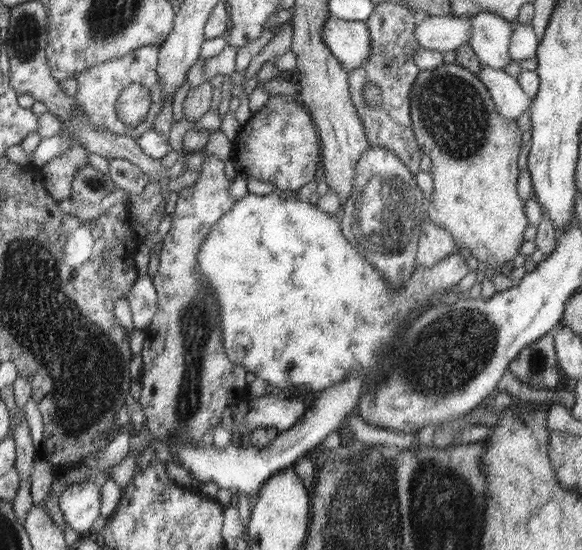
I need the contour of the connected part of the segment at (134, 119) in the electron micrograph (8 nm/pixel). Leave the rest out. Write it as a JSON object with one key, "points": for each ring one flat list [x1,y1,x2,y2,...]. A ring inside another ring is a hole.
{"points":[[130,85,117,100,117,115,130,126,142,123,150,111,151,94,144,85]]}

